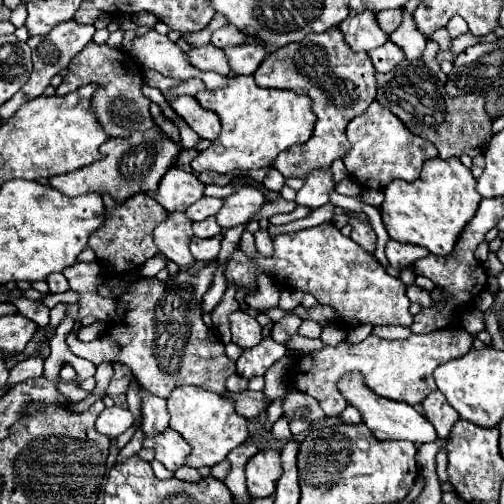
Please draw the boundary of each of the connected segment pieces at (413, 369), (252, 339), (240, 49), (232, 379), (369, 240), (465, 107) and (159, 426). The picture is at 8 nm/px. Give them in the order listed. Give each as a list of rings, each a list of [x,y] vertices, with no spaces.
[[[446,327],[446,329],[432,331],[428,335],[412,333],[404,341],[388,341],[388,339],[380,339],[372,333],[366,337],[366,341],[360,341],[356,345],[342,341],[336,347],[326,345],[320,351],[302,353],[300,355],[300,373],[290,363],[288,375],[290,375],[292,387],[302,393],[312,395],[328,417],[340,415],[348,407],[348,401],[344,401],[344,395],[336,389],[336,381],[340,381],[340,377],[344,377],[344,373],[352,373],[352,371],[362,373],[364,383],[368,385],[368,389],[374,389],[376,395],[380,393],[386,399],[416,405],[416,403],[422,403],[424,397],[436,389],[432,371],[450,359],[466,355],[470,351],[470,347],[472,347],[472,335],[466,333],[462,327]]]
[[[240,309],[230,313],[230,329],[232,329],[232,341],[236,345],[240,345],[242,349],[258,345],[260,339],[264,337],[262,327],[256,321],[256,317],[252,317]]]
[[[230,45],[224,49],[230,69],[238,75],[252,75],[268,55],[260,45]]]
[[[238,373],[230,375],[230,377],[228,377],[228,381],[226,381],[226,389],[228,389],[228,391],[234,391],[234,393],[244,391],[244,389],[246,389],[246,385],[248,385],[248,379],[240,377]]]
[[[348,211],[346,213],[348,217],[348,225],[352,227],[352,239],[362,245],[366,251],[374,251],[374,243],[376,243],[376,233],[372,229],[372,225],[368,221],[362,221],[360,217],[356,217],[356,213]]]
[[[420,59],[402,61],[390,73],[376,73],[376,83],[376,101],[390,109],[412,133],[432,141],[438,147],[442,159],[460,157],[462,153],[476,157],[486,151],[492,121],[488,121],[488,117],[484,115],[484,99],[480,93],[470,93],[466,97],[448,97],[444,83]]]
[[[130,377],[130,383],[132,383],[132,387],[136,389],[136,393],[140,395],[140,401],[142,401],[142,431],[146,435],[154,435],[154,433],[164,431],[168,427],[166,400],[148,393],[146,389],[142,389],[136,381],[136,377]]]

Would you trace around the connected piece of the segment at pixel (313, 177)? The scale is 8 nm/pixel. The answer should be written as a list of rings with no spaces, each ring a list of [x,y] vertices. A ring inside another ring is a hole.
[[[314,169],[304,177],[304,187],[296,195],[298,205],[322,207],[330,201],[330,191],[334,191],[336,183],[332,177],[332,169]]]

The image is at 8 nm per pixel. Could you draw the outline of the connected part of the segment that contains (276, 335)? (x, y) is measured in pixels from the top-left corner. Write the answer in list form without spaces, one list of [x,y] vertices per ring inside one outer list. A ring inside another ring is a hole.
[[[288,313],[288,315],[284,315],[280,321],[276,321],[276,323],[274,323],[274,327],[272,327],[272,333],[270,333],[270,335],[272,335],[272,339],[274,339],[274,341],[284,343],[290,335],[294,335],[294,333],[298,331],[300,323],[302,323],[302,319],[300,319],[298,315]]]

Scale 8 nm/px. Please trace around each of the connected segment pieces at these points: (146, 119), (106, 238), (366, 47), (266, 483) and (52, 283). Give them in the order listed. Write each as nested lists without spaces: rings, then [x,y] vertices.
[[[90,41],[68,65],[68,73],[64,75],[56,95],[66,95],[76,91],[80,85],[94,83],[96,91],[92,97],[92,113],[96,115],[100,127],[110,137],[128,137],[132,131],[146,131],[154,127],[152,115],[148,111],[150,99],[142,95],[142,69],[136,65],[132,55],[124,49],[112,49],[108,45],[98,45]]]
[[[136,193],[128,199],[124,199],[122,203],[116,203],[114,197],[102,195],[102,201],[106,205],[106,221],[104,225],[92,233],[88,245],[96,251],[98,261],[102,263],[102,267],[106,269],[108,275],[124,275],[134,271],[136,267],[142,267],[140,263],[148,261],[150,257],[154,257],[158,253],[154,241],[152,241],[152,229],[166,219],[166,211],[162,205],[158,205],[150,195],[144,193]]]
[[[372,11],[348,15],[346,21],[340,23],[340,29],[352,51],[372,51],[390,39],[390,35],[376,25],[376,13]]]
[[[274,449],[258,451],[246,463],[246,487],[252,499],[270,497],[274,493],[276,479],[280,477],[280,453]]]
[[[52,273],[48,279],[46,279],[48,287],[50,287],[50,293],[64,293],[68,291],[68,281],[62,273]]]

